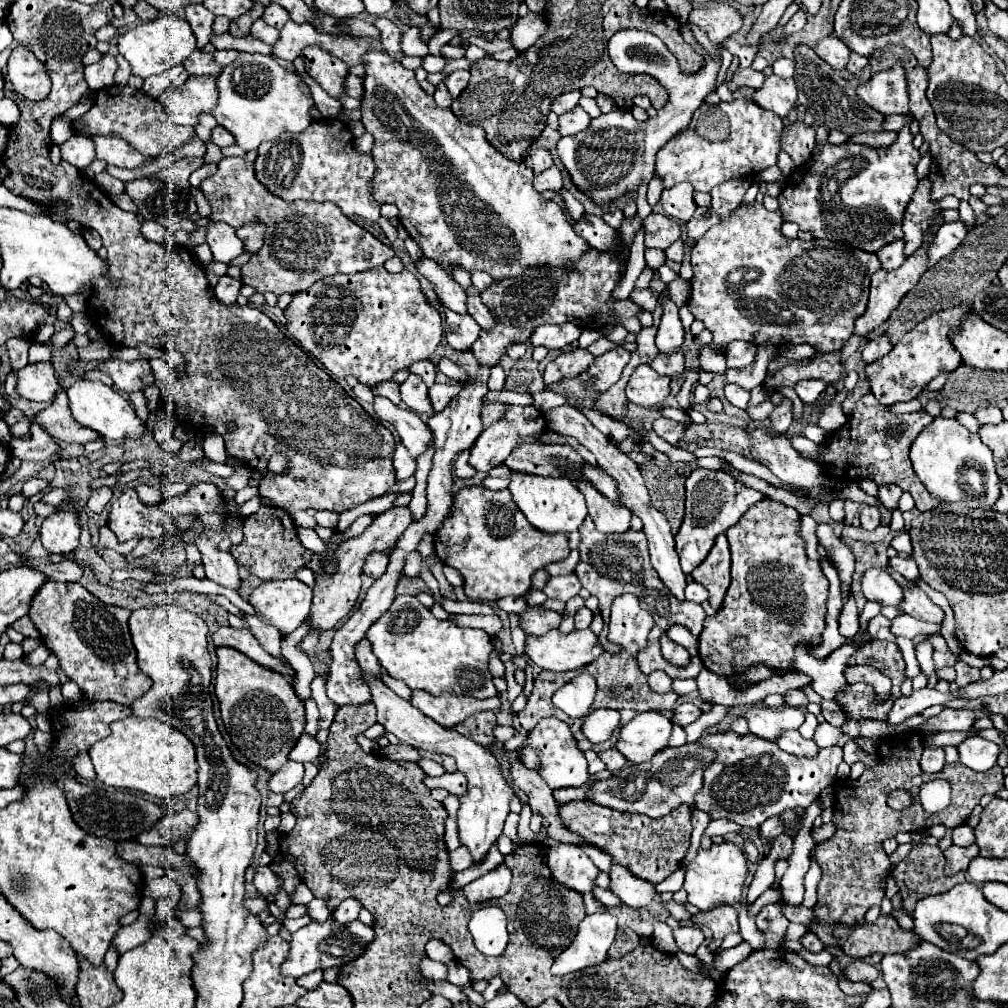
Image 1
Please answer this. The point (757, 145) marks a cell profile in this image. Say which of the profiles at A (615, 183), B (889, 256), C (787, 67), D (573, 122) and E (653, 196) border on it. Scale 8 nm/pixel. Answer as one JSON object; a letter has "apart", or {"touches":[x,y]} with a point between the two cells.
{"A":{"touches":[672,138]},"B":"apart","C":"apart","D":"apart","E":{"touches":[660,180]}}

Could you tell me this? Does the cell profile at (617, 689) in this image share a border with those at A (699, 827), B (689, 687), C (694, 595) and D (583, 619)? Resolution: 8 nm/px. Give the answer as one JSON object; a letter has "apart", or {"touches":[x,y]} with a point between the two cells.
{"A":"apart","B":{"touches":[676,693]},"C":"apart","D":"apart"}

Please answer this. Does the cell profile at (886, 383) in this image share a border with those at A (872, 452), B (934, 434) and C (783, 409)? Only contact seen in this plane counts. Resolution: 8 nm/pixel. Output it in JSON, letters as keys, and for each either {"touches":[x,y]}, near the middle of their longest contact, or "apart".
{"A":{"touches":[877,399]},"B":"apart","C":"apart"}

